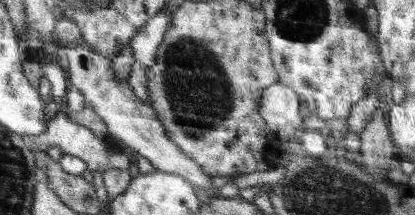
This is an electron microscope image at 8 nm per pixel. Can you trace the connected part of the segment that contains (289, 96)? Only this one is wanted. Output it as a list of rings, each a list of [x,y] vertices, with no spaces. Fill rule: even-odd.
[[[277,82],[265,91],[261,100],[261,116],[285,142],[292,139],[304,120],[299,113],[301,101],[297,95],[294,90]]]

